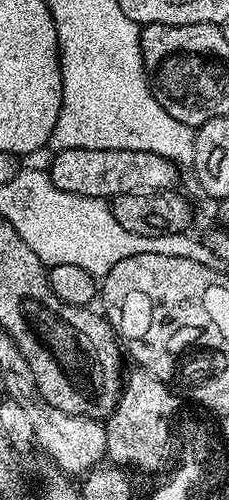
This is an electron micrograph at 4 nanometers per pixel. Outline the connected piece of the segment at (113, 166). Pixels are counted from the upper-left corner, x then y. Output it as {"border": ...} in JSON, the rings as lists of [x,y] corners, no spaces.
{"border":[[[65,149],[54,152],[49,174],[53,185],[57,189],[65,189],[65,193],[77,193],[85,197],[97,197],[108,201],[116,195],[125,193],[153,193],[154,191],[169,191],[176,186],[176,164],[169,162],[165,157],[157,157],[157,153],[141,153],[129,149]]]}

